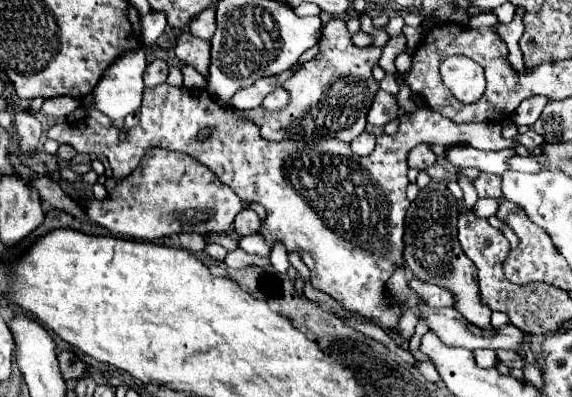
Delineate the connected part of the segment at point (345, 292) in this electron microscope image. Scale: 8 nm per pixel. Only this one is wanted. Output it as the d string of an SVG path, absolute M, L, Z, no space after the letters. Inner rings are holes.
M167 83L145 89L143 93L143 105L141 105L141 121L137 127L129 129L127 139L119 141L119 131L115 127L101 127L95 119L81 119L73 123L65 123L65 127L51 127L47 131L49 139L55 139L57 143L71 145L77 153L95 153L105 155L109 159L109 165L113 169L113 179L121 181L129 173L133 173L143 159L143 155L153 149L161 147L167 151L179 151L187 153L189 157L197 159L209 171L213 171L221 183L229 185L235 195L239 195L243 201L253 201L265 207L267 217L259 229L259 235L273 247L277 241L281 241L287 249L287 253L299 253L301 261L311 271L311 283L315 289L327 293L335 301L341 303L343 309L361 315L363 319L379 325L381 329L399 331L399 319L403 317L405 305L395 301L387 291L387 281L391 279L393 271L399 267L407 267L403 259L403 233L405 233L405 213L409 209L409 201L405 197L405 187L409 183L407 172L407 153L415 145L421 143L437 143L451 147L455 143L467 143L475 149L483 151L499 151L509 149L515 145L511 139L503 139L501 133L497 133L495 123L453 123L451 119L443 117L437 111L431 111L427 107L419 107L415 113L401 113L399 115L399 129L395 135L379 135L379 141L369 157L353 157L349 143L343 143L339 139L325 139L317 145L307 145L299 141L267 141L261 139L259 127L243 121L235 109L221 109L217 101L211 99L207 91L189 91L185 87L171 87ZM203 127L211 127L211 137L199 141L197 131ZM359 167L367 173L369 179L353 179L353 169Z

